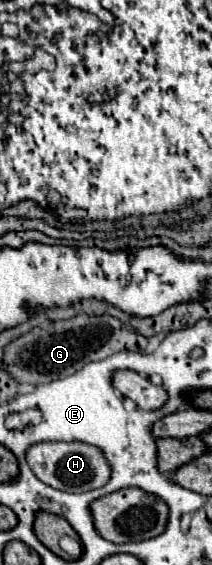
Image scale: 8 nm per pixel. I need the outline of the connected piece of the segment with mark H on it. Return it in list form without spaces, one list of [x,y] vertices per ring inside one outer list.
[[[38,442],[32,444],[26,452],[26,462],[32,468],[34,476],[44,484],[64,490],[64,492],[88,492],[100,488],[110,478],[110,466],[104,460],[102,452],[94,446],[80,442]]]

